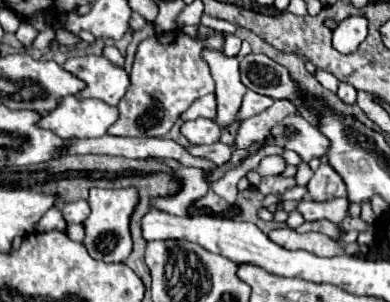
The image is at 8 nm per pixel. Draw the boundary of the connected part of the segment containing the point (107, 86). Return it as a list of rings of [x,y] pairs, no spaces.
[[[74,56],[66,60],[64,68],[86,82],[86,88],[78,94],[80,98],[98,98],[116,106],[130,86],[128,72],[104,56]]]

